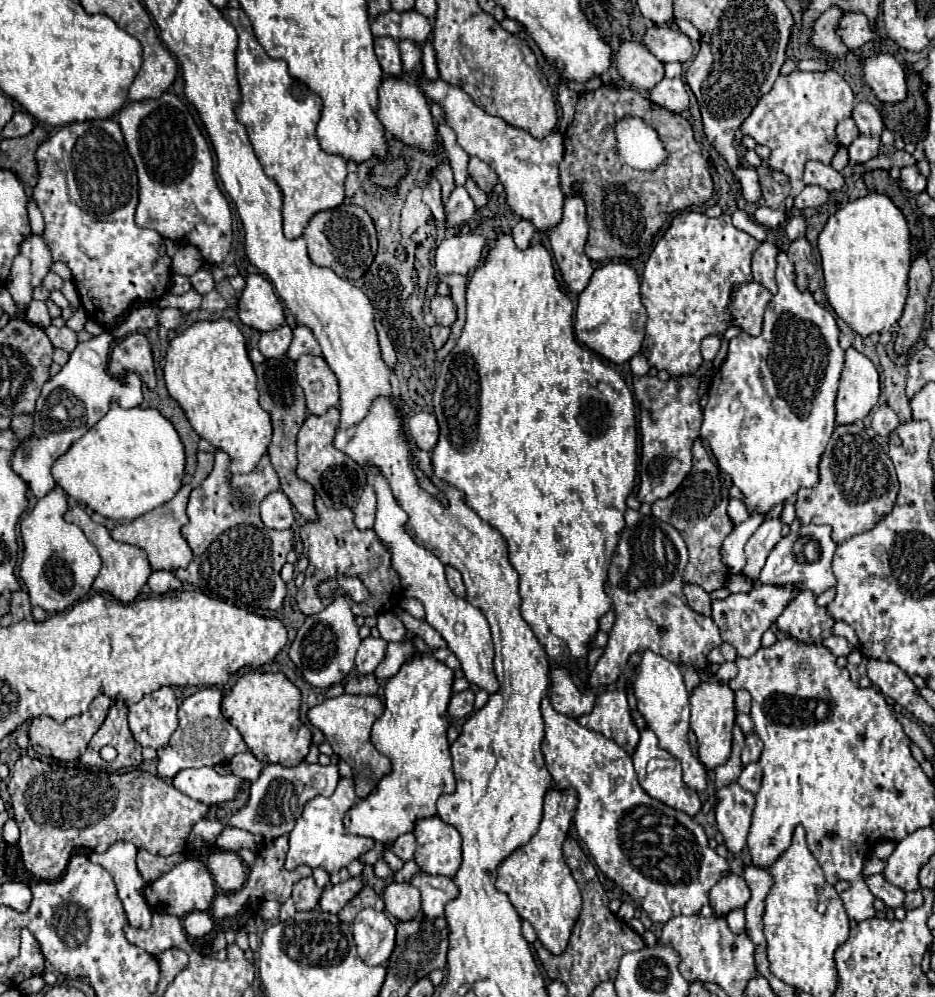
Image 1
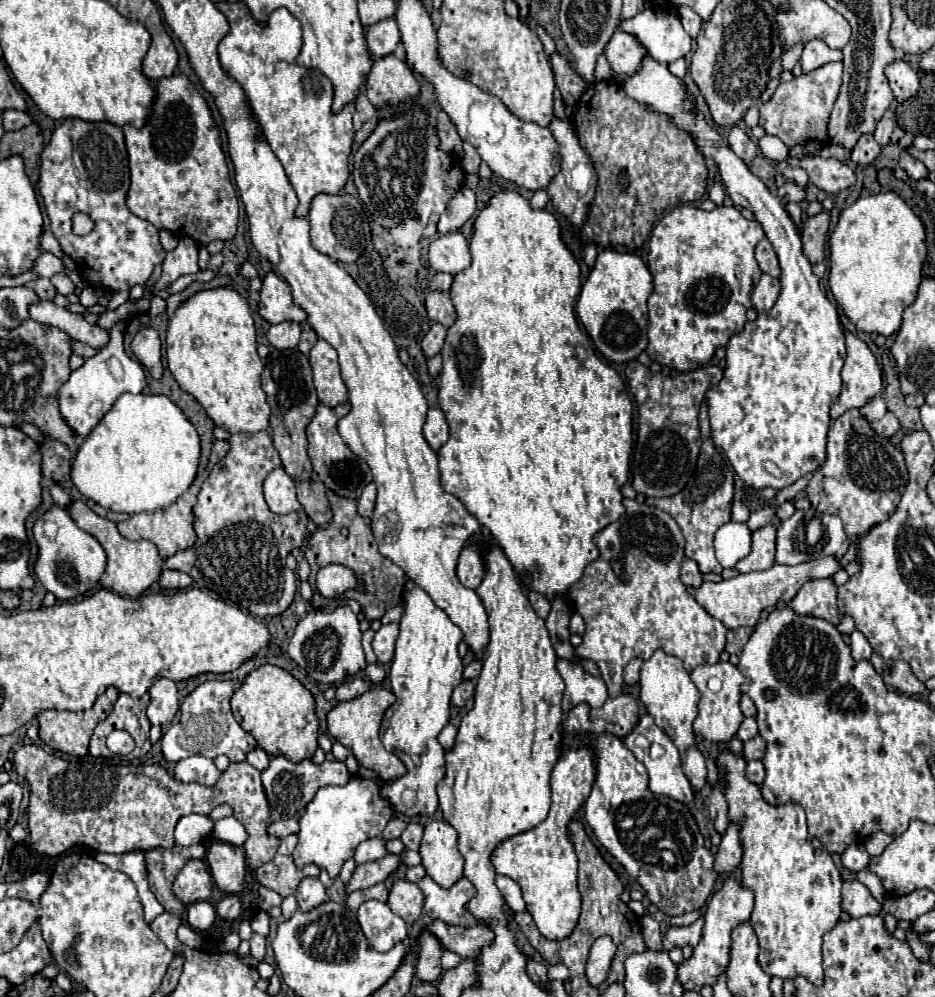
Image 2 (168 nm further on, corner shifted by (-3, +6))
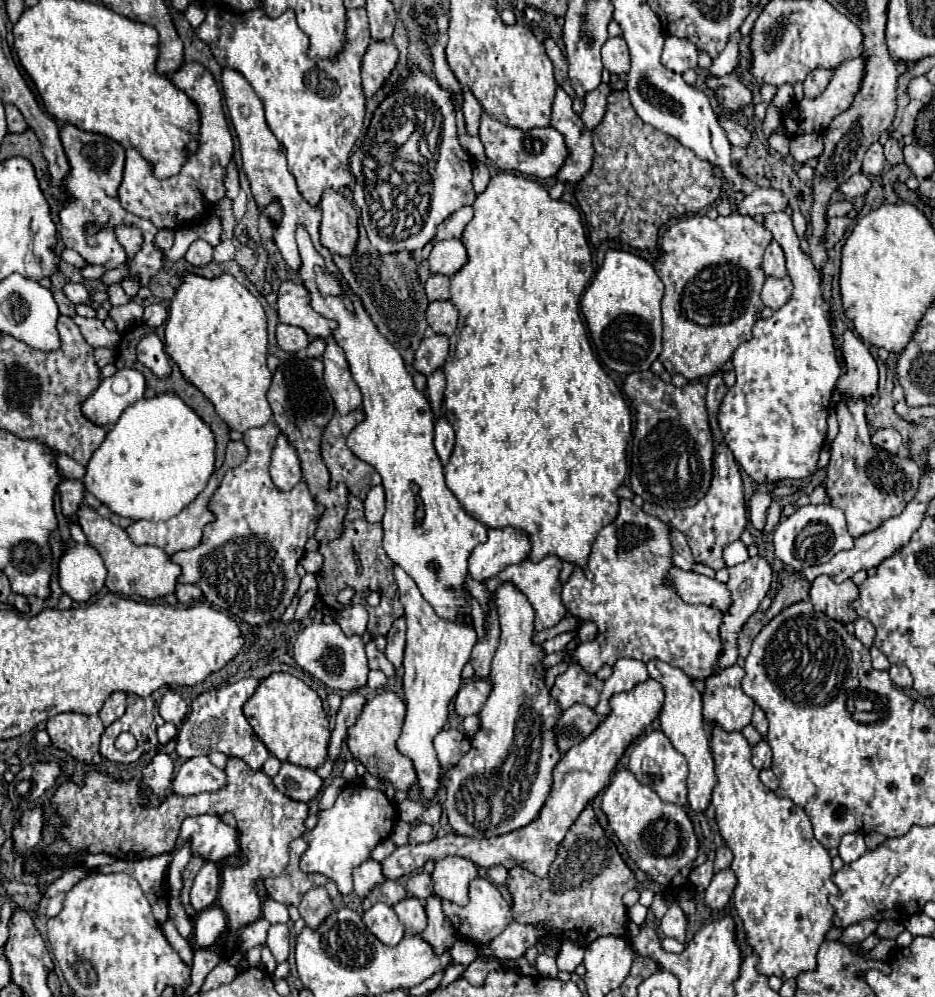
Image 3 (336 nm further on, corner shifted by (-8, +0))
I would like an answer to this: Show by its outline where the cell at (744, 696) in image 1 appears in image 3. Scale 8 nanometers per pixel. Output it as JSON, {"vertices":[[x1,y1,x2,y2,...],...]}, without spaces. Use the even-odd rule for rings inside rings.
{"vertices":[[756,705,754,707,754,717,752,717,752,725,762,733,762,737,766,735,766,731,768,731,768,721,766,721,766,715,764,715,764,711]]}

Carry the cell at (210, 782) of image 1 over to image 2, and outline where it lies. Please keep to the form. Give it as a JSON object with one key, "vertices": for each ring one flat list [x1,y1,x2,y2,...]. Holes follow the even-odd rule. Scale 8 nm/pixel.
{"vertices":[[193,755,181,759,175,767,175,779,183,783,201,783,201,785,215,785,219,779,219,769,213,765,211,759]]}

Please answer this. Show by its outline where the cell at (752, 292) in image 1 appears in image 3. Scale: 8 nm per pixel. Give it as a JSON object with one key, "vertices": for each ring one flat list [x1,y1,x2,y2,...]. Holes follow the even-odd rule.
{"vertices":[[766,277,766,283,762,287,762,303,770,309,780,309,792,295,792,281,790,277,776,279,776,277]]}

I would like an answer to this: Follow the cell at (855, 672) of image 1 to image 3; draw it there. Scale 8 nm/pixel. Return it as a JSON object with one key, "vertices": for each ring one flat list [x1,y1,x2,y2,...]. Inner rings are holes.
{"vertices":[[874,645,870,647,870,655,872,655,872,665,874,665,874,669,888,669,888,667,890,667,886,655,884,655,880,649,876,649]]}

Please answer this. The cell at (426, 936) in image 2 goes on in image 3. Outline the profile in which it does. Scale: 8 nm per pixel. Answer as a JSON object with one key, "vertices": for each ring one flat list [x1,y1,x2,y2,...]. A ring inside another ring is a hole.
{"vertices":[[438,897,426,899,426,915,428,915,428,925,420,933,420,937,424,941,428,941,428,945,432,945,436,949,436,953,444,953,448,947,454,945,456,931,450,925,450,921,446,919,446,915,442,913,442,905,440,905]]}

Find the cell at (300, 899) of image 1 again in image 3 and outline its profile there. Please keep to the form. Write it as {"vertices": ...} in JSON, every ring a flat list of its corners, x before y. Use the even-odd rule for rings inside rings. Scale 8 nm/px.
{"vertices":[[314,887,302,897,302,903,298,909,300,909,300,917,306,921,306,925,310,929,316,929,334,911,334,905,324,887]]}

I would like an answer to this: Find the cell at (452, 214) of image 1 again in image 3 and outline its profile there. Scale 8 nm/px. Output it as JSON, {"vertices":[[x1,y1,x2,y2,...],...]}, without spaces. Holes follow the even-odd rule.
{"vertices":[[464,205,462,209,454,211,454,213,452,213,446,221,442,221,440,227,436,229,436,241,462,237,462,231,464,231,466,225,472,221,472,217,474,217,472,205]]}

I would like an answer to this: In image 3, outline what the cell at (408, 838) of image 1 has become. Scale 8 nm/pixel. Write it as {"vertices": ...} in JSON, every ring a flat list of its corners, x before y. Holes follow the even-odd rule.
{"vertices":[[418,825,418,827,414,827,412,829,412,833,410,833,410,845,418,845,418,843,428,843,428,841,432,841,434,839,434,835,432,835,432,827,430,825]]}

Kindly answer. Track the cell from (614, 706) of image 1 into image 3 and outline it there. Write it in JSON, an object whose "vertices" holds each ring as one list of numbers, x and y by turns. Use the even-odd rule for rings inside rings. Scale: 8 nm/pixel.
{"vertices":[[572,705,570,709,562,711,556,721,556,743,560,753,566,753,570,747,584,741,594,729,600,725,602,717,590,709,588,705]]}

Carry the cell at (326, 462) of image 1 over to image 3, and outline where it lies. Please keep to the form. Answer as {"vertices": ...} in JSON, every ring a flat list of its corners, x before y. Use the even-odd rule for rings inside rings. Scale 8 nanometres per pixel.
{"vertices":[[354,409,350,411,348,415,340,415,340,413,334,413,334,417,330,419,330,423,326,425,326,431,324,431,324,437,322,437,322,459,330,471,330,481,332,485,336,483,344,483,348,487,348,491,360,499,366,497,366,493,380,483,380,475,376,473,374,467,370,467,368,463,360,461,348,447,346,447,346,437,350,433,350,429,354,429,360,421,364,419,364,411,362,409]]}

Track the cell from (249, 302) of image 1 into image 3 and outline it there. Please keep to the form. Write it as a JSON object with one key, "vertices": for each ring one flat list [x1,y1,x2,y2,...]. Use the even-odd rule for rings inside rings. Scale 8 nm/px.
{"vertices":[[284,281,278,289,278,319,284,325,302,327,310,337,322,339,328,339,336,327,334,321,322,317,310,307,310,297,304,285,292,281]]}

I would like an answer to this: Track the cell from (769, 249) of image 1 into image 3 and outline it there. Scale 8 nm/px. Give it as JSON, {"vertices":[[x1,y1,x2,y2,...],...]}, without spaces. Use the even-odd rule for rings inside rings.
{"vertices":[[772,241,772,243,766,247,766,251,764,251,764,261,762,261,762,269,764,269,764,273,770,275,770,277,782,279,782,277,786,275,784,251,782,251,782,247,780,247,776,241]]}

